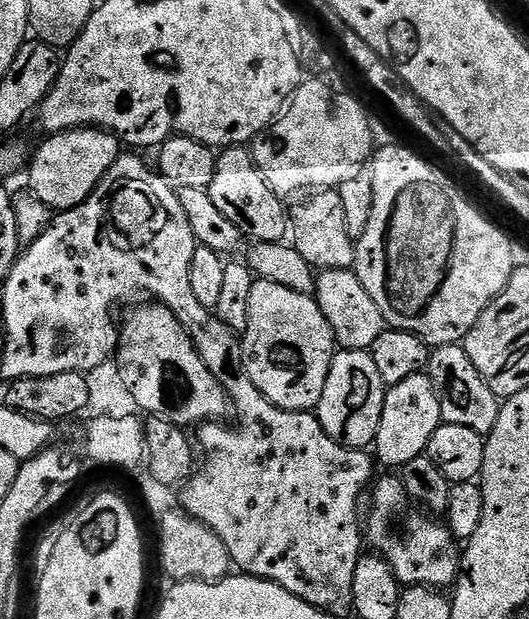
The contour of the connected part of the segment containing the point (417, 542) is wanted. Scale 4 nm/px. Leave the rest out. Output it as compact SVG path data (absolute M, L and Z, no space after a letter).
M394 475L386 476L390 477L384 478L382 482L379 480L378 490L376 485L368 497L370 518L367 521L365 518L364 521L364 537L369 548L371 545L374 548L371 550L390 564L396 579L403 586L453 586L458 579L458 570L462 568L459 542L455 541L449 528L441 520L411 507L405 496L397 497L394 493L403 492L401 480Z

